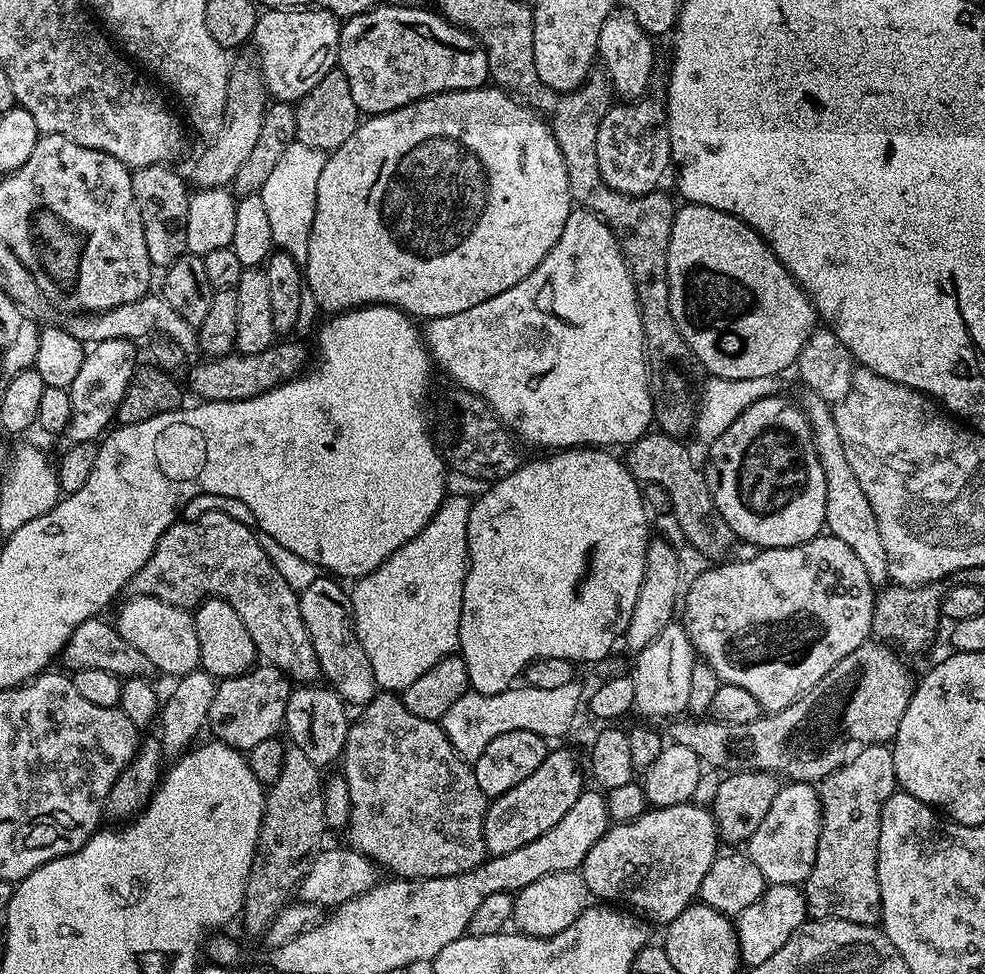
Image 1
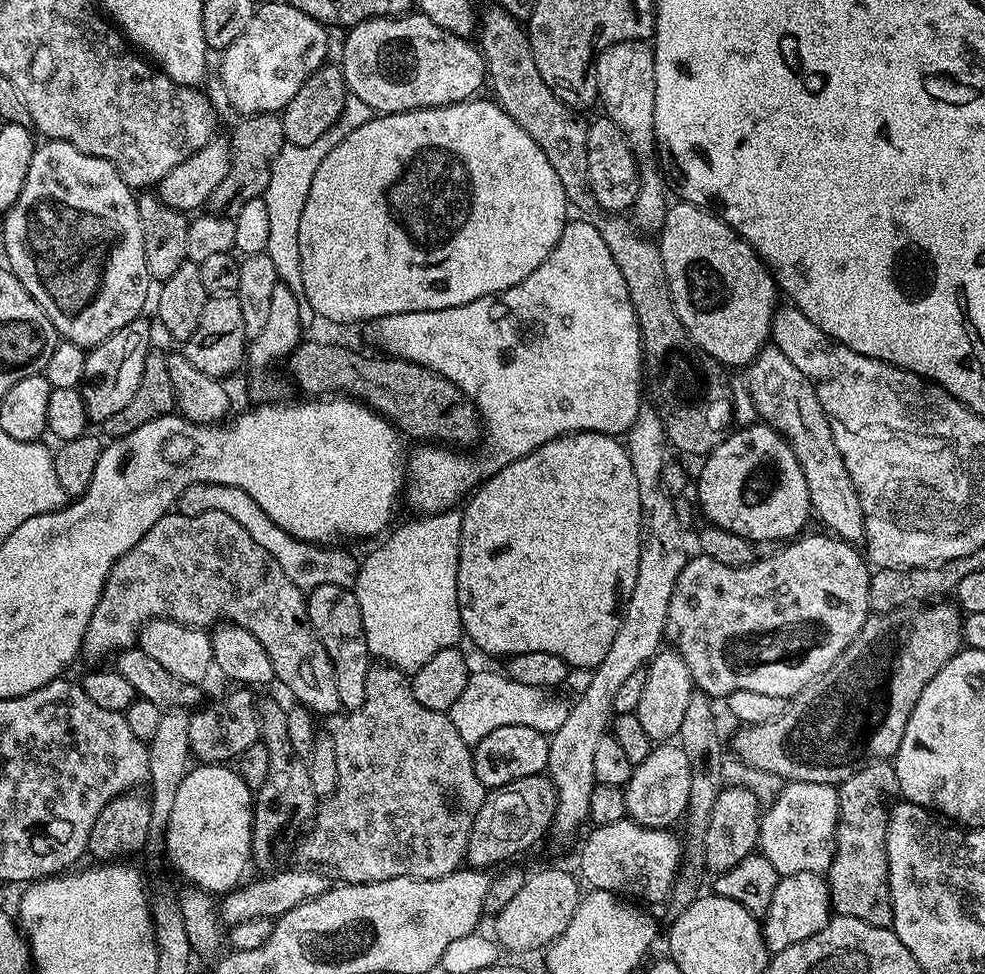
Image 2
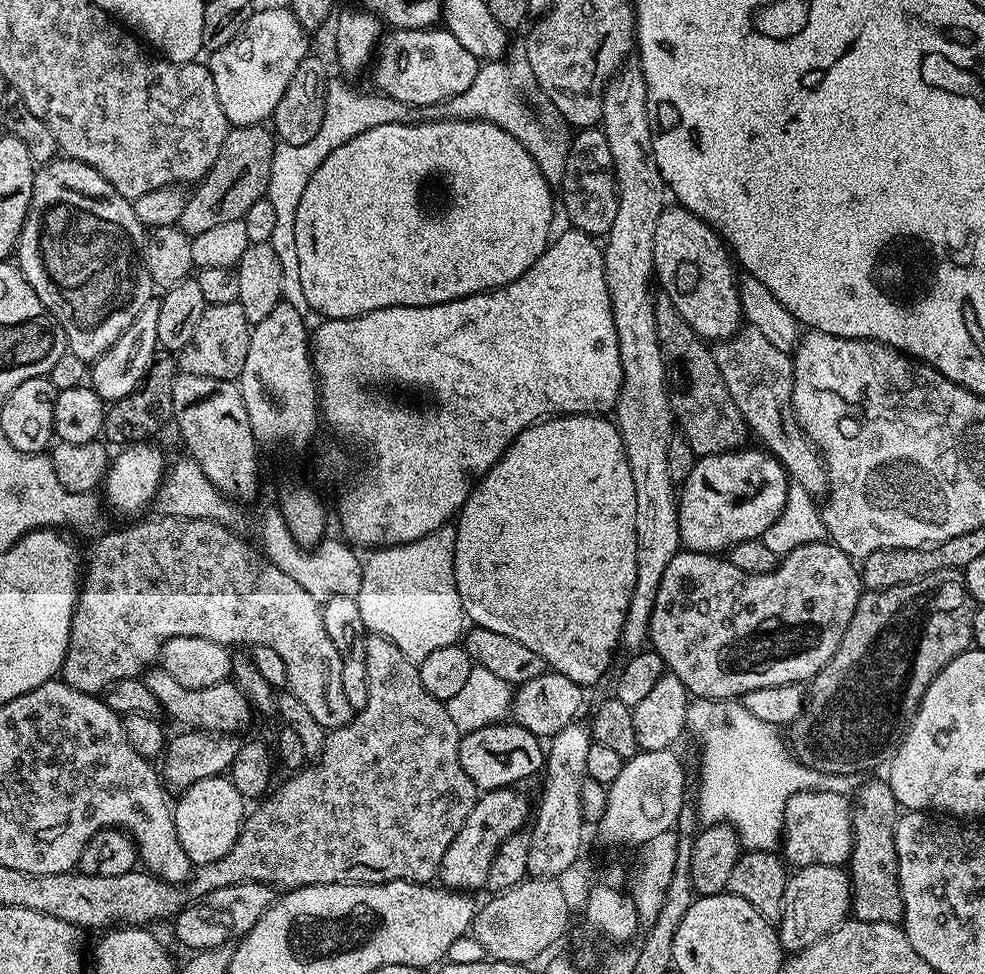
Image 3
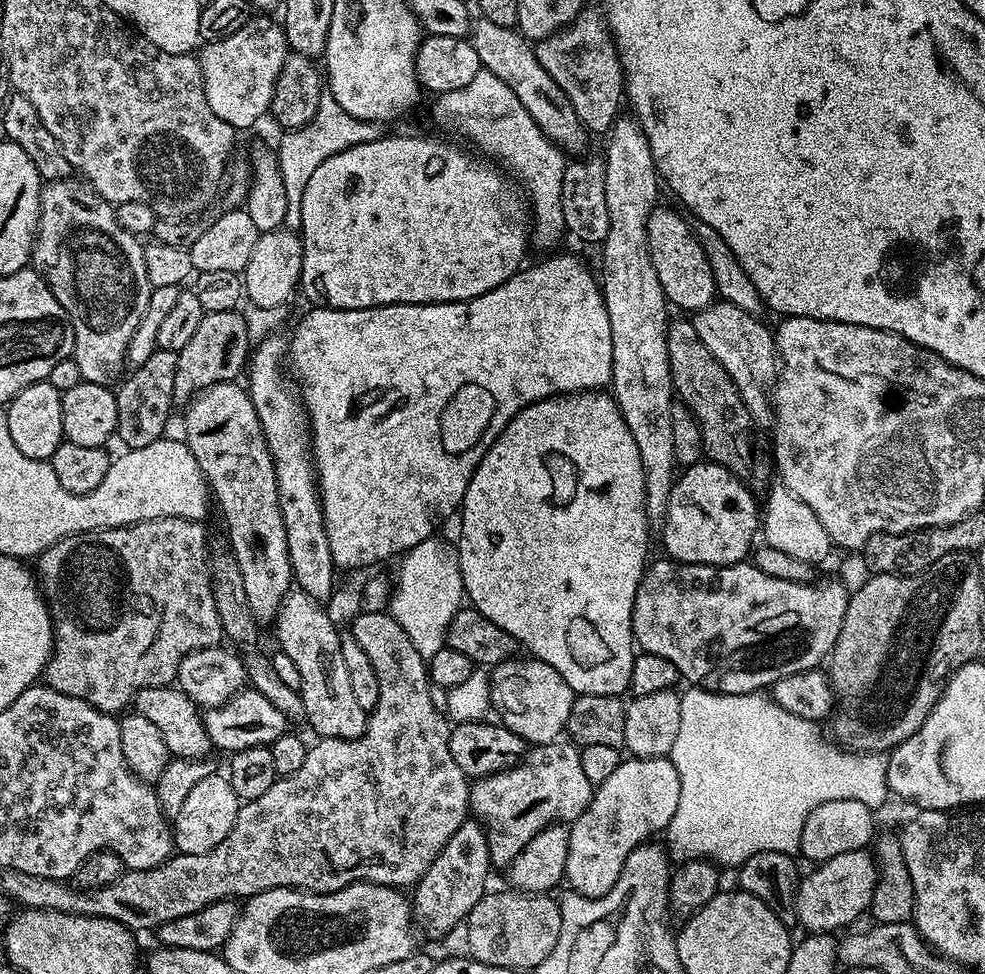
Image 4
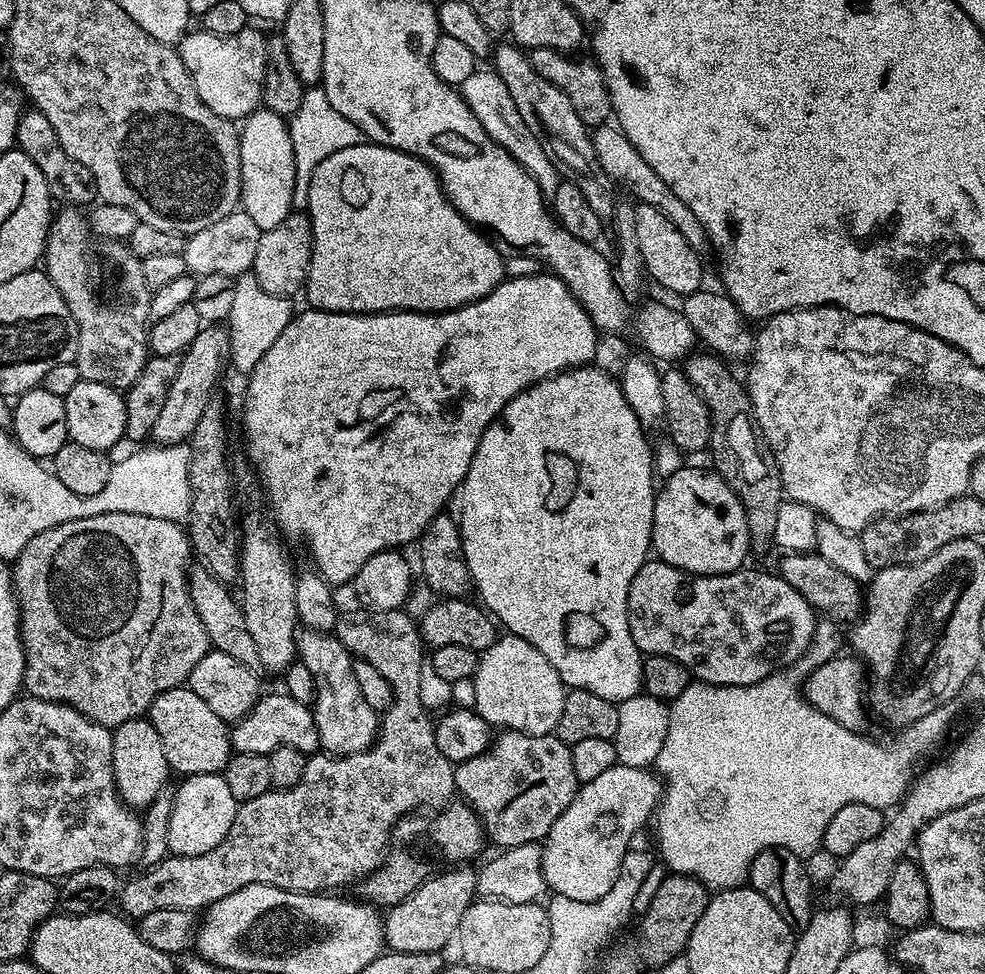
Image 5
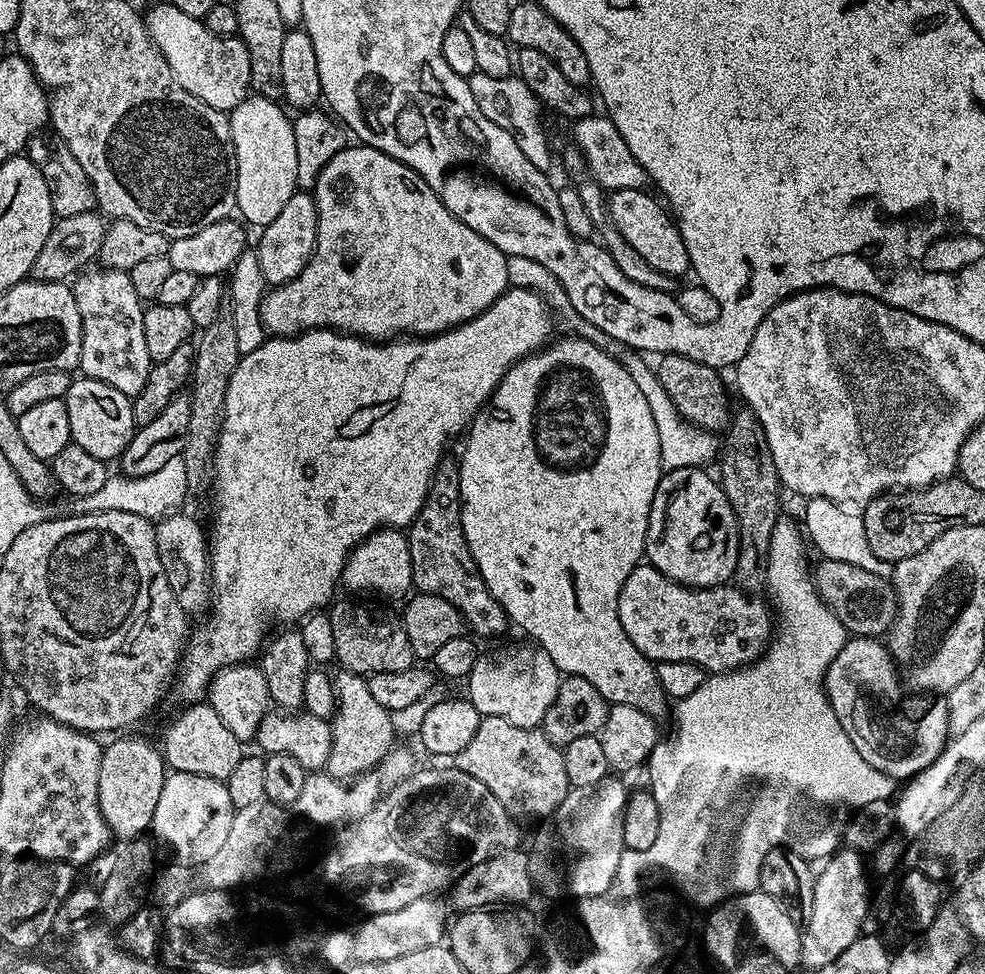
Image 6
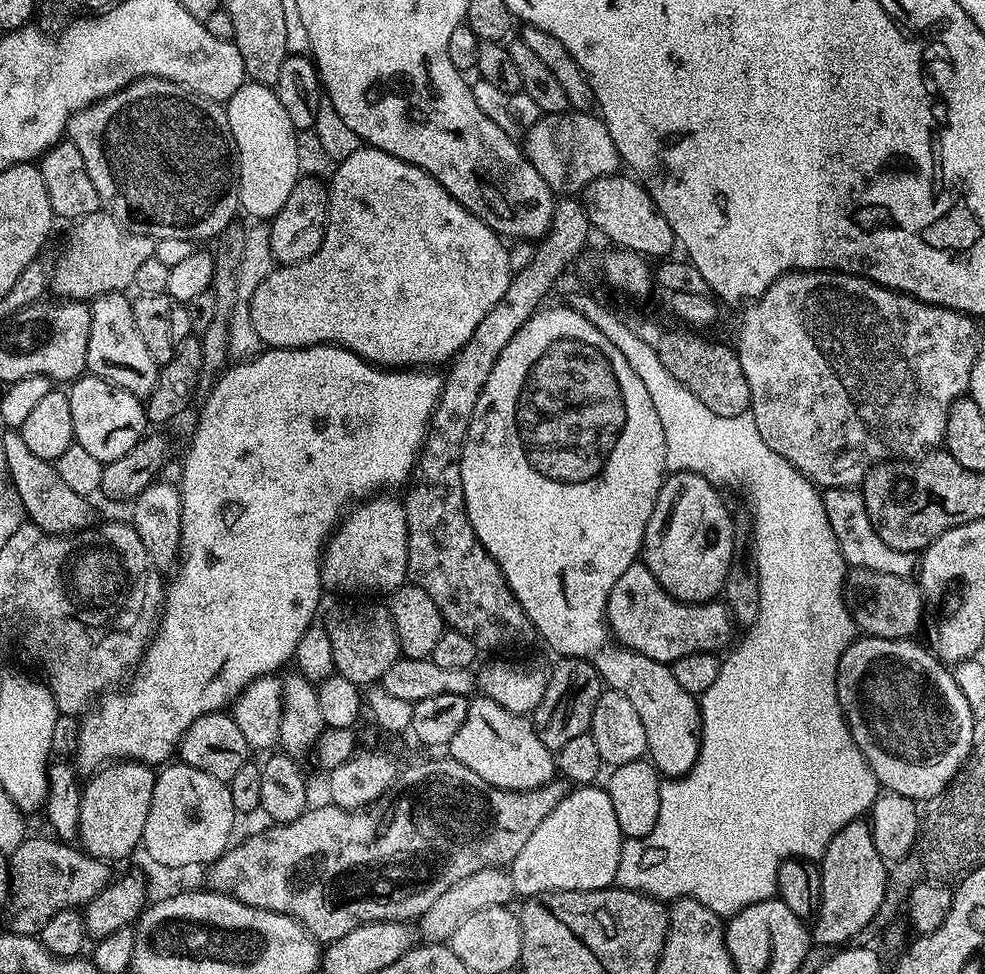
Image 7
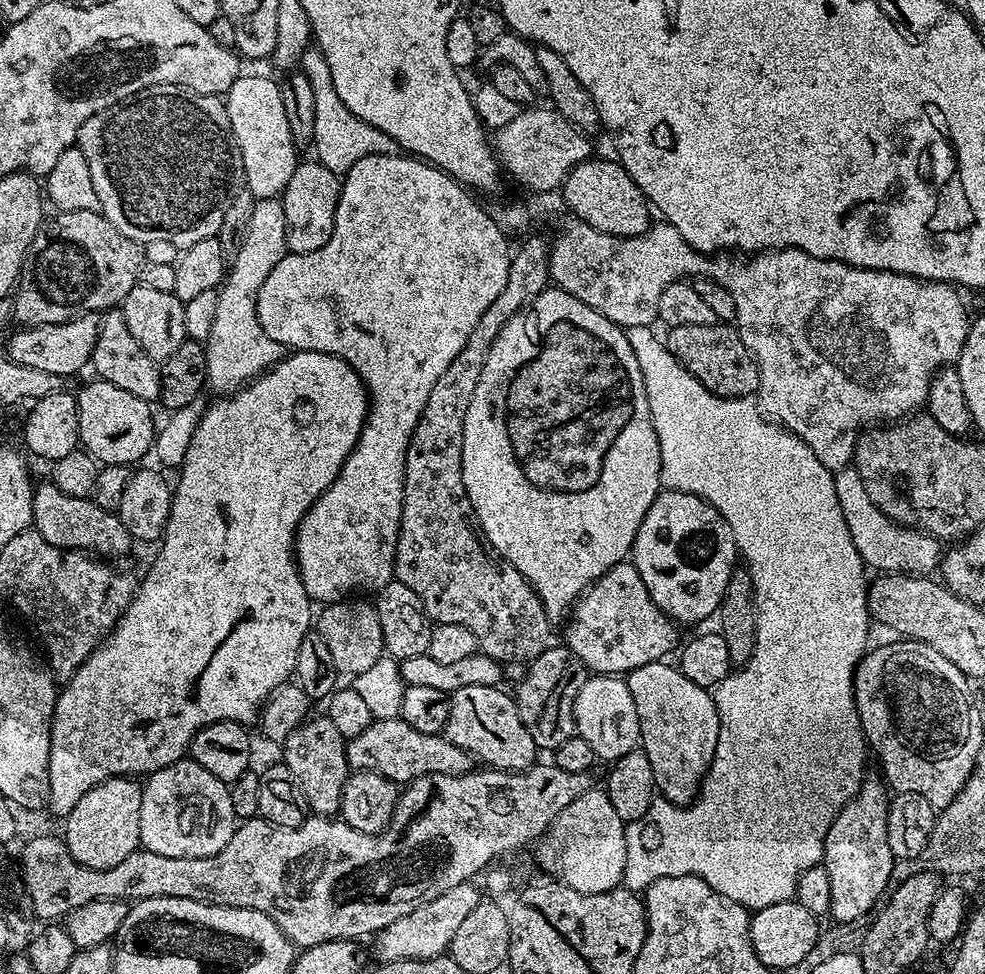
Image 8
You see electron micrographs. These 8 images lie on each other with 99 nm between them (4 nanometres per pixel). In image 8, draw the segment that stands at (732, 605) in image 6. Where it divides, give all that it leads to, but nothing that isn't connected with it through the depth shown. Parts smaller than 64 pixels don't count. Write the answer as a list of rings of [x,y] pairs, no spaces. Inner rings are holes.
[[[630,562],[614,565],[606,574],[602,574],[602,578],[595,580],[594,583],[584,591],[584,595],[572,605],[570,615],[566,620],[566,625],[567,624],[568,629],[564,632],[565,638],[568,639],[565,640],[566,646],[584,663],[584,667],[592,674],[627,674],[647,664],[655,664],[663,661],[665,657],[667,657],[664,655],[666,655],[672,647],[674,647],[673,649],[677,647],[676,631],[678,631],[678,625],[676,621],[670,619],[662,610],[658,610],[658,606],[654,606],[654,602],[650,598],[650,590],[646,590],[646,582],[642,582],[642,574],[638,574],[638,570]]]

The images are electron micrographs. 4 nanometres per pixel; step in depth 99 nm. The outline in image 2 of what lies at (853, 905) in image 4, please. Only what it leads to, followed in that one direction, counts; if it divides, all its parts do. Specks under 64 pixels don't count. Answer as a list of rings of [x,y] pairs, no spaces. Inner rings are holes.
[[[821,873],[781,876],[774,890],[774,898],[770,898],[770,906],[762,917],[764,941],[769,953],[781,952],[794,946],[794,942],[810,938],[810,934],[818,934],[822,926],[828,924],[833,912],[832,900],[828,897],[828,882]]]

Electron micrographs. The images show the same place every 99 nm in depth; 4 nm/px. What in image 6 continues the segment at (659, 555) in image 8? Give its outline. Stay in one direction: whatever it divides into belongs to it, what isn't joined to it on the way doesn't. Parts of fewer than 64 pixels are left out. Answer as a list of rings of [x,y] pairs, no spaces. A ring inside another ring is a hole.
[[[703,467],[674,468],[665,471],[658,482],[654,502],[650,506],[650,522],[646,530],[644,556],[666,578],[686,585],[687,588],[713,588],[729,583],[736,575],[740,553],[740,524],[734,510],[720,489],[720,481]]]

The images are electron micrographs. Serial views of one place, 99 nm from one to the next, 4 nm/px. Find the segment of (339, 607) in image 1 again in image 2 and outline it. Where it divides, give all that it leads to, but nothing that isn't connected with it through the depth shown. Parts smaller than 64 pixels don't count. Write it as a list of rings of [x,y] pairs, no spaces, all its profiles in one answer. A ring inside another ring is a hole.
[[[318,586],[307,593],[306,599],[310,626],[322,642],[326,654],[330,654],[330,662],[334,666],[334,683],[338,686],[340,707],[345,713],[358,710],[362,702],[366,702],[366,674],[370,667],[370,657],[356,593],[352,588],[342,586]]]

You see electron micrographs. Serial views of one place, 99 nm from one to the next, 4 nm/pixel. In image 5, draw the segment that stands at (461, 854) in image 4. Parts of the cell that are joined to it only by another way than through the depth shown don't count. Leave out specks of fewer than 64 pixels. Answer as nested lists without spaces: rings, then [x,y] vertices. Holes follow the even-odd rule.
[[[448,866],[428,877],[416,891],[411,892],[400,904],[387,909],[384,921],[384,942],[393,952],[440,952],[448,943],[453,943],[459,933],[462,914],[474,903],[476,896],[477,869],[472,866]]]

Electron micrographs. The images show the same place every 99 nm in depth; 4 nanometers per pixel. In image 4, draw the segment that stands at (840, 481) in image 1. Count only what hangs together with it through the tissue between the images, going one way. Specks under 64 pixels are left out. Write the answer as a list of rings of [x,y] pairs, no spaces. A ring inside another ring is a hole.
[[[717,299],[707,304],[702,311],[691,317],[694,330],[698,330],[698,338],[706,342],[706,350],[718,358],[722,370],[730,374],[730,382],[738,390],[746,410],[750,410],[757,425],[771,425],[774,420],[771,394],[776,386],[778,375],[778,357],[773,329],[763,324],[763,319],[751,316],[746,310],[734,306],[730,302]]]

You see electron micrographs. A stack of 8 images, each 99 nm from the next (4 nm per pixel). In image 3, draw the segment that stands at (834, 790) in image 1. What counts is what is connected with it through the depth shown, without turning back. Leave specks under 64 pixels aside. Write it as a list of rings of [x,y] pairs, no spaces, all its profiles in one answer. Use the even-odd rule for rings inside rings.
[[[887,779],[872,780],[859,785],[852,804],[852,881],[851,915],[862,922],[900,924],[904,918],[904,903],[898,878],[896,822],[898,805]]]

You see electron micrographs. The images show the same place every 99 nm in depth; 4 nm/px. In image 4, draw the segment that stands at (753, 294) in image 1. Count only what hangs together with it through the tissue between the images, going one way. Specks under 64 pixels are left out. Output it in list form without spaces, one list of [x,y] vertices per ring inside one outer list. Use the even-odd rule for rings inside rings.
[[[658,206],[648,219],[648,249],[662,282],[664,298],[669,305],[685,308],[685,313],[695,314],[717,299],[714,274],[710,274],[710,262],[706,262],[704,247],[692,232],[691,223],[683,220],[672,208]]]

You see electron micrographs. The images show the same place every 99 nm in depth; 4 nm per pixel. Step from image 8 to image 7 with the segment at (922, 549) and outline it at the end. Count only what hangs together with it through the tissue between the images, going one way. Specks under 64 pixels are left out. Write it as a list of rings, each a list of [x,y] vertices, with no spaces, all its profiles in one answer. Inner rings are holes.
[[[828,488],[823,491],[822,498],[827,520],[849,567],[870,569],[904,578],[913,575],[918,566],[917,555],[912,552],[897,551],[882,541],[868,518],[861,491],[851,488]]]

